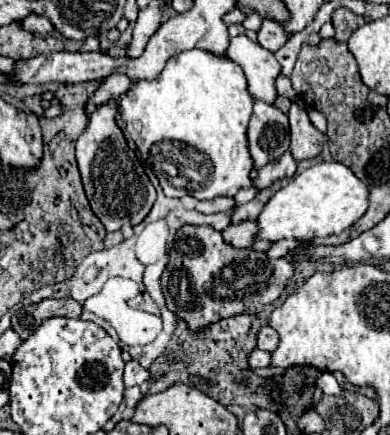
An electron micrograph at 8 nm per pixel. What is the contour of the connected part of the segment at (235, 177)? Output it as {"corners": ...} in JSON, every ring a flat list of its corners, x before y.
{"corners":[[194,48,172,56,158,78,136,80,128,92,118,100,126,130,146,162,152,164,160,186,166,196,190,194,198,200,210,200,214,196,234,196,240,188,248,188,252,158,248,154,246,126,252,114,252,96,246,90,246,78,242,68,228,56,216,56,208,50]]}

